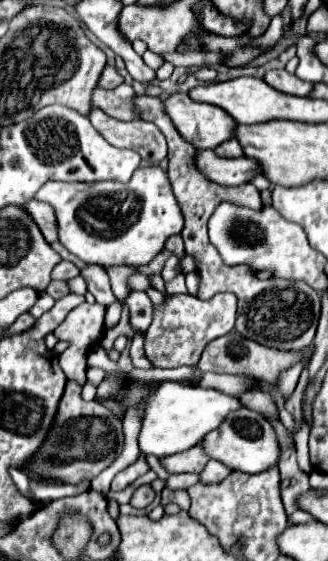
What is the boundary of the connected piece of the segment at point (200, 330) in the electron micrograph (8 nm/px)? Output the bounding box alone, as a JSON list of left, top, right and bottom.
[145,294,237,368]

